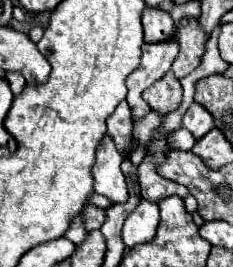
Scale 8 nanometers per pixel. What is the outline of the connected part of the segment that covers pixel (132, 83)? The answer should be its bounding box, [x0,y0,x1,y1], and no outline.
[126,17,192,119]

